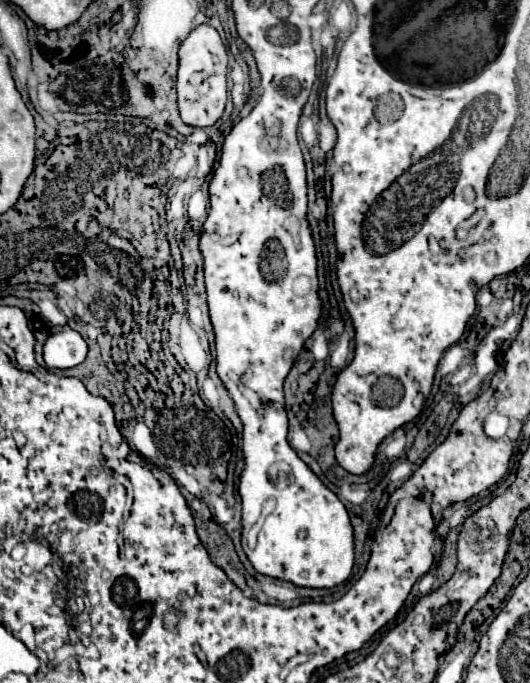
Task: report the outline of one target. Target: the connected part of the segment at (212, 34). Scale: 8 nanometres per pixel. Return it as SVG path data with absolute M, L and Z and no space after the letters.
M200 24L194 28L188 38L180 44L180 66L176 78L178 90L178 108L180 116L188 126L212 126L224 112L226 106L226 70L228 70L228 54L222 44L216 28L208 24Z

